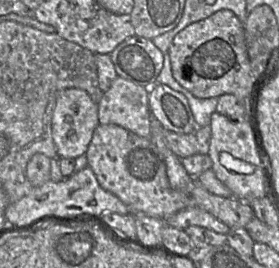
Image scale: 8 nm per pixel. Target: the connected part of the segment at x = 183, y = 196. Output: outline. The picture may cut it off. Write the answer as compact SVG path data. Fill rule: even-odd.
M98 124L85 158L100 186L117 196L127 206L129 214L168 218L182 209L201 207L229 228L245 227L254 217L249 201L212 194L196 178L192 188L172 188L166 174L165 159L155 144L118 125Z

